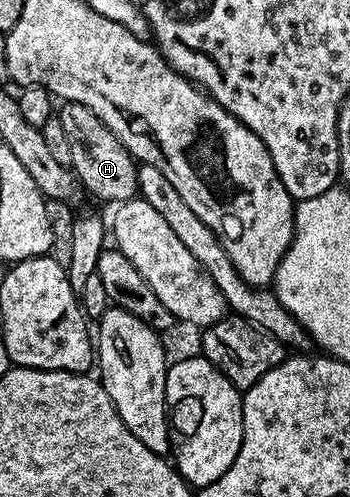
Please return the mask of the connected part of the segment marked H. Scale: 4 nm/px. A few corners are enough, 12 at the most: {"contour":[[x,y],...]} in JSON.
{"contour":[[83,103],[60,106],[77,180],[134,200],[138,162]]}

